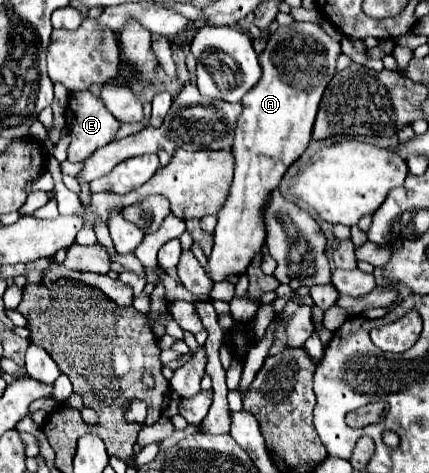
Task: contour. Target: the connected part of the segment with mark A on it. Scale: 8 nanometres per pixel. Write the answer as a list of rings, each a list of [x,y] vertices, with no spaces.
[[[293,23],[291,27],[279,27],[269,37],[263,55],[259,55],[263,77],[257,83],[257,87],[249,91],[241,101],[243,113],[237,121],[235,141],[233,141],[235,177],[233,177],[229,197],[223,209],[217,213],[219,221],[215,227],[215,245],[207,259],[207,265],[203,267],[207,277],[213,283],[227,281],[229,275],[243,275],[249,261],[261,251],[265,243],[265,225],[261,225],[261,201],[269,197],[269,193],[279,185],[287,167],[307,149],[323,91],[335,75],[335,61],[339,55],[341,55],[341,41],[329,37],[315,23]]]

